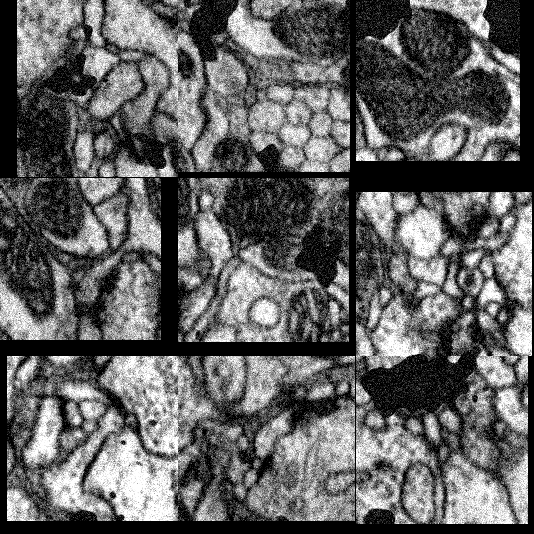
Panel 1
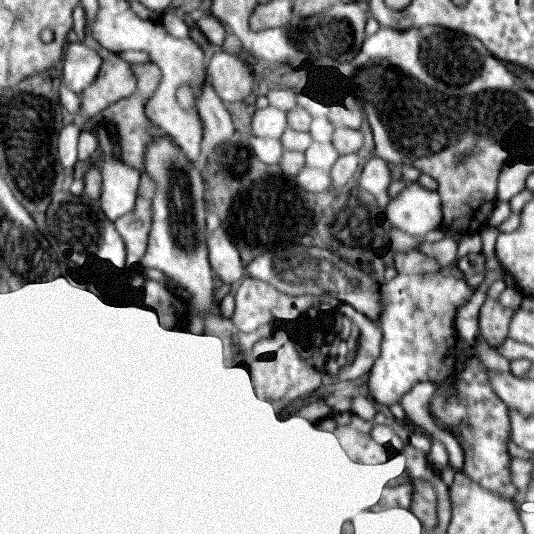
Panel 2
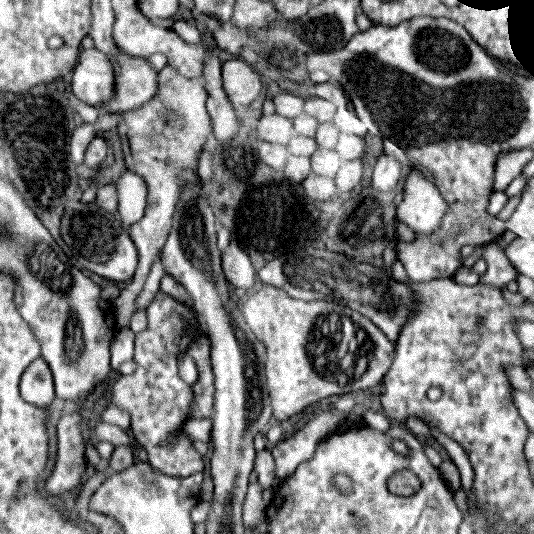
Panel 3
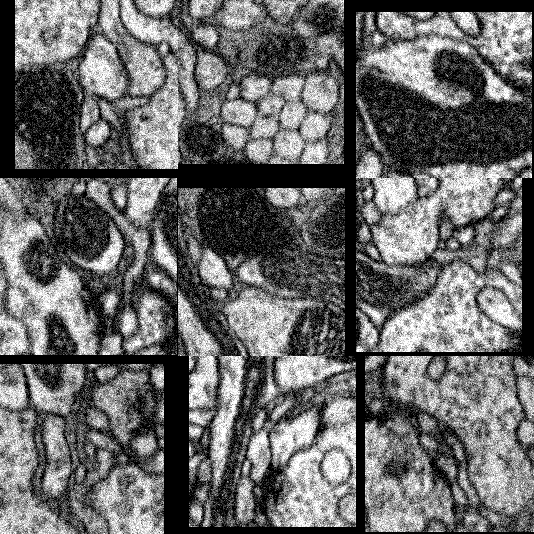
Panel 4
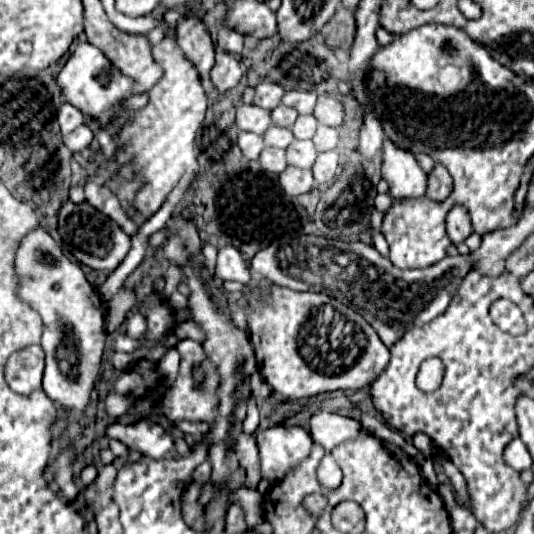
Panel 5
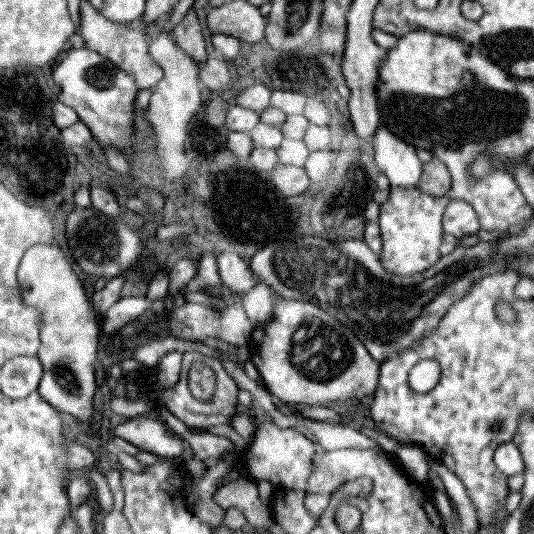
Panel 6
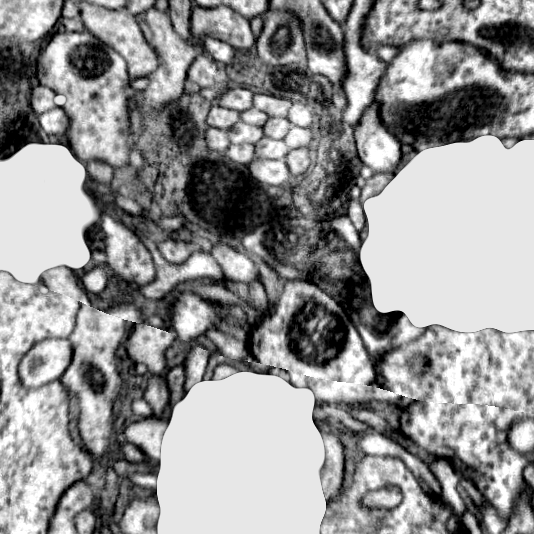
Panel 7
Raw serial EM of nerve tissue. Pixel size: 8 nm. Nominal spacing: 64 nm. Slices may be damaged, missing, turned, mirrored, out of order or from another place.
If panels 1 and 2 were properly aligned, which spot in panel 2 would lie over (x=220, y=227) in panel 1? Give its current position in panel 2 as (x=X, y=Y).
(x=228, y=241)

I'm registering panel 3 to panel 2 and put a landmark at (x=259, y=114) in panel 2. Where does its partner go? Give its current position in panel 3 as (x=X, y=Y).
(x=270, y=121)

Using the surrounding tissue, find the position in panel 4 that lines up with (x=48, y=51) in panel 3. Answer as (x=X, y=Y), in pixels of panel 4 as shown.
(x=58, y=33)

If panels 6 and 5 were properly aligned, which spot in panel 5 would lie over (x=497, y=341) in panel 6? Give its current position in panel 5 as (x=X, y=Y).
(x=497, y=342)

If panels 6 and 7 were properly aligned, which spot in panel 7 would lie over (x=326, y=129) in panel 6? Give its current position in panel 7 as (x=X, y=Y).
(x=314, y=130)

